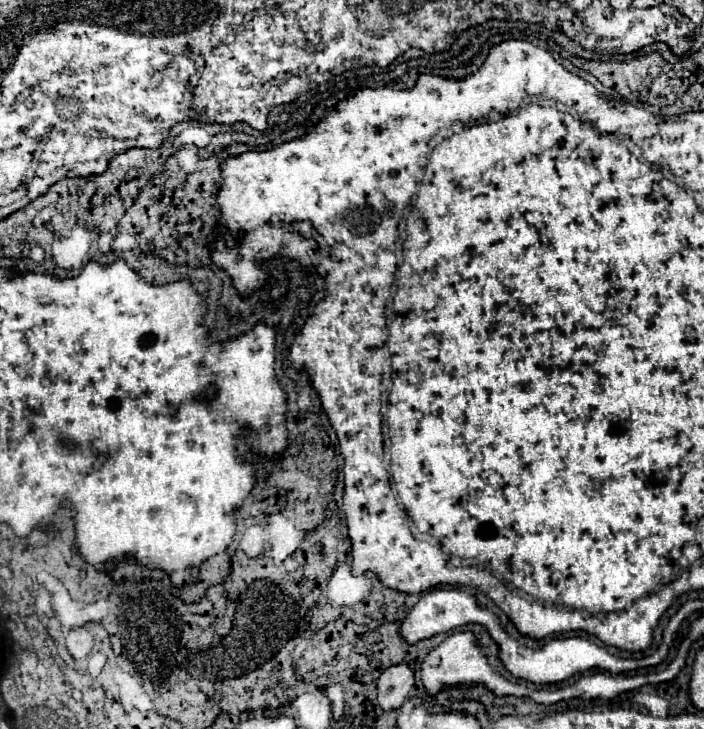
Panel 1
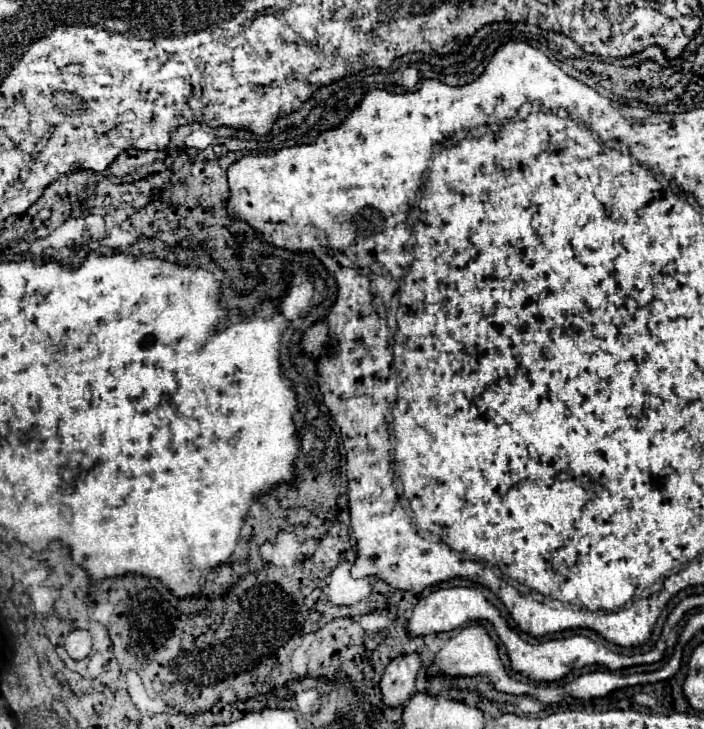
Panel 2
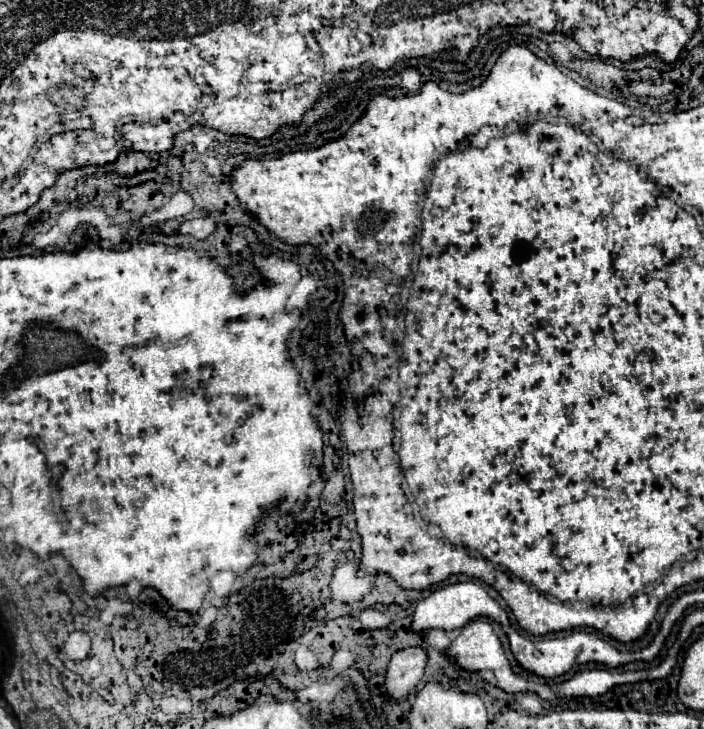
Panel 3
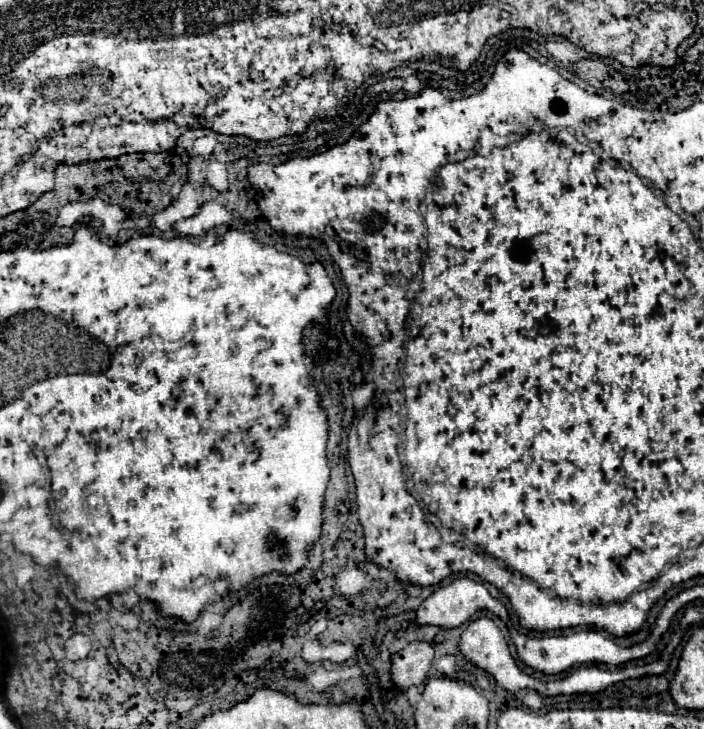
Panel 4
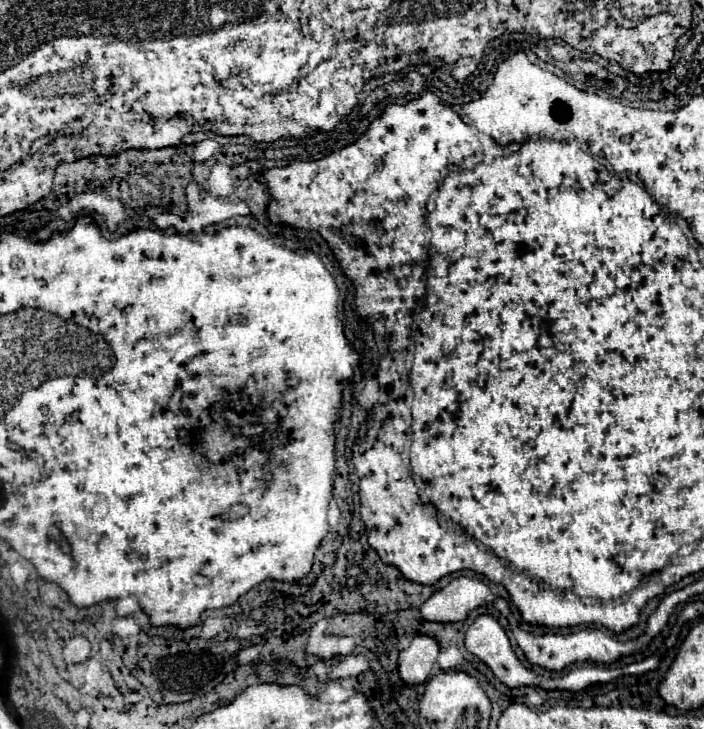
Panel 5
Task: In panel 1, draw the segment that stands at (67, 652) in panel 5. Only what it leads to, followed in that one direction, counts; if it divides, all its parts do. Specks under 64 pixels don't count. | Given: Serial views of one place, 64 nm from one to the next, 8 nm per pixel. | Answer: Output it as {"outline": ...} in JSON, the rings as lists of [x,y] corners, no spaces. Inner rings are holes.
{"outline":[[[74,628],[66,636],[66,648],[72,654],[72,658],[84,658],[94,646],[94,638],[88,634],[86,628]]]}

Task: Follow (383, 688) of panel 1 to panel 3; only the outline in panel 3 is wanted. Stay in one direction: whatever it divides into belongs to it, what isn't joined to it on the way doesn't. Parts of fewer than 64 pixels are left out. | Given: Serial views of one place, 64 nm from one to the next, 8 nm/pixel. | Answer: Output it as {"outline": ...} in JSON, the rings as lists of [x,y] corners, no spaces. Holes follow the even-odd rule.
{"outline":[[[408,648],[396,652],[388,664],[386,680],[384,680],[388,698],[392,702],[404,702],[420,682],[424,674],[424,666],[426,666],[424,648]]]}

